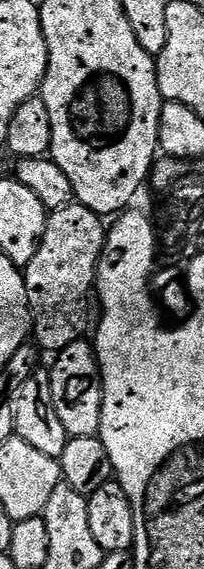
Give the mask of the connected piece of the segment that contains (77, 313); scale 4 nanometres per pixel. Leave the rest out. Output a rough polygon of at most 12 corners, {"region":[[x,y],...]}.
{"region":[[80,204],[52,211],[24,267],[31,330],[66,350],[89,326],[107,237]]}

